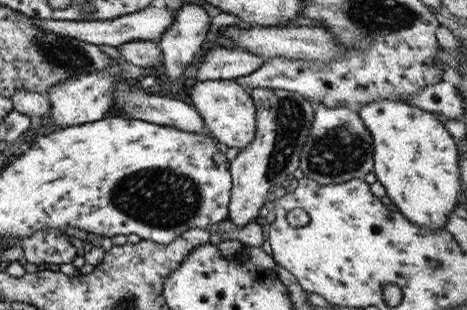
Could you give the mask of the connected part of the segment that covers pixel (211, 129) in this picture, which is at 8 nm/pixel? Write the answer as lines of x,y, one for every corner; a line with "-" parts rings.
234,79
196,81
187,90
189,102
201,117
208,134
222,148
243,150
255,136
255,109
247,91

